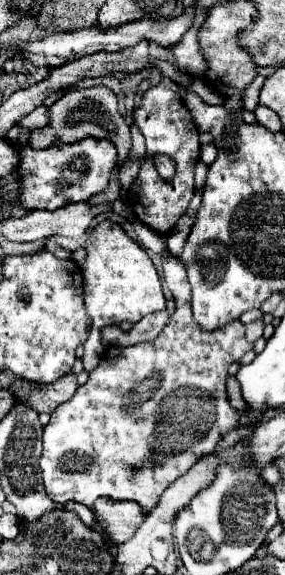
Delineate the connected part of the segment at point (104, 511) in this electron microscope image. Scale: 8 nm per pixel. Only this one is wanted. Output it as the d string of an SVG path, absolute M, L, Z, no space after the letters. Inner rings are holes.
M99 499L99 503L93 503L91 511L111 545L121 545L131 539L135 527L145 519L135 503L107 503L107 499Z

